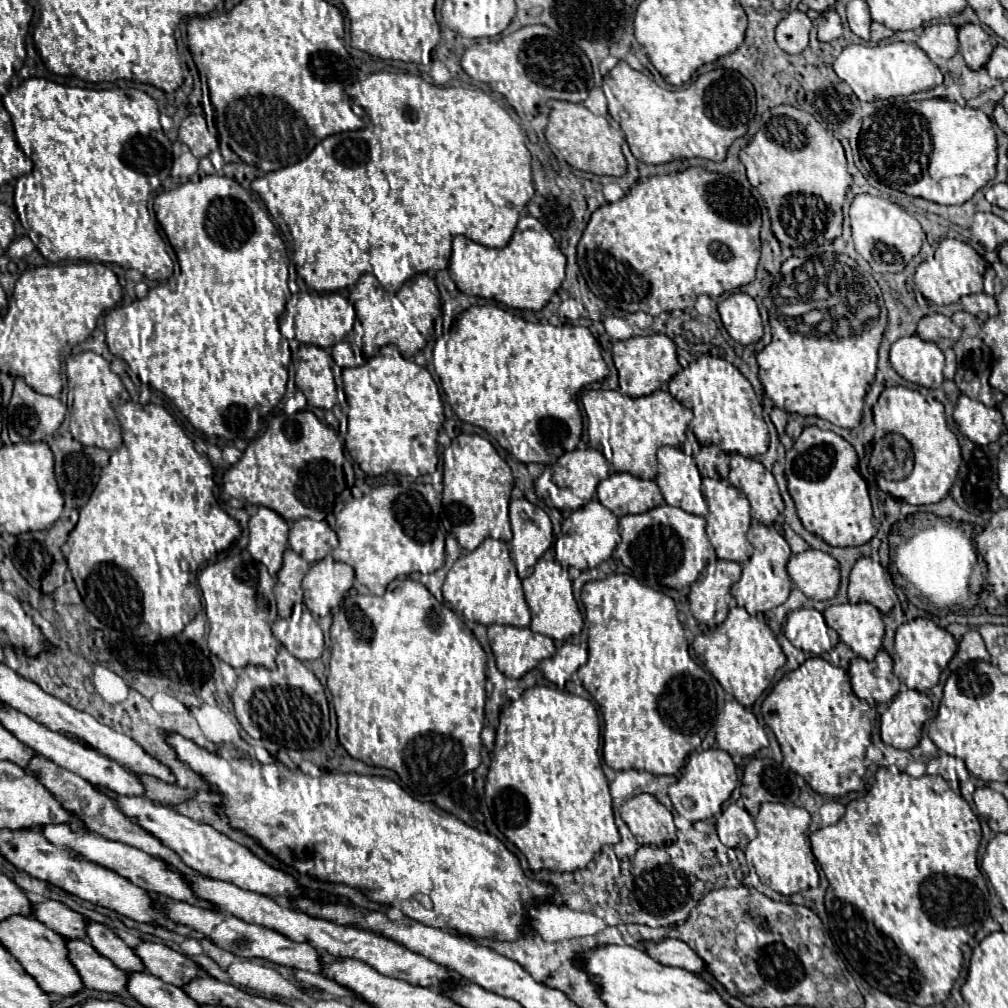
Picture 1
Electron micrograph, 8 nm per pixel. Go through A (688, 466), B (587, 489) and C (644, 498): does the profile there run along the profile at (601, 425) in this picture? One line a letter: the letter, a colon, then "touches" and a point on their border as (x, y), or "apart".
A: touches (656, 456)
B: touches (602, 454)
C: touches (633, 475)

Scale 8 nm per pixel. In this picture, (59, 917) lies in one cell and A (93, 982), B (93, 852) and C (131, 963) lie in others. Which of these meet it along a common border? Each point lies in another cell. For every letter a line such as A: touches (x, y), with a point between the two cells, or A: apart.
A: touches (77, 939)
B: apart
C: touches (86, 931)

